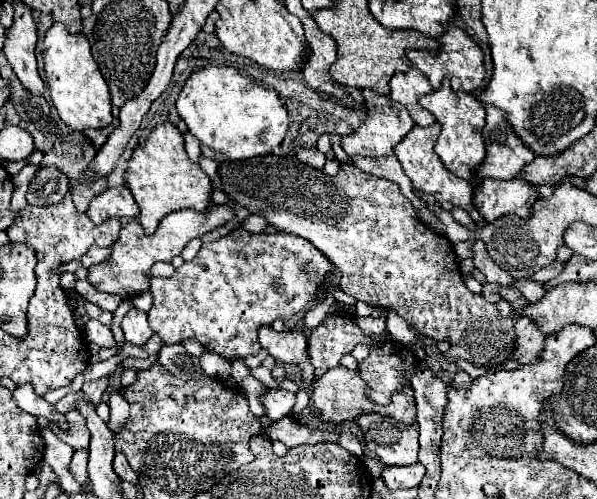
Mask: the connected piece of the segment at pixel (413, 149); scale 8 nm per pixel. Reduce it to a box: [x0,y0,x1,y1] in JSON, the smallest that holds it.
[393,122,485,226]

